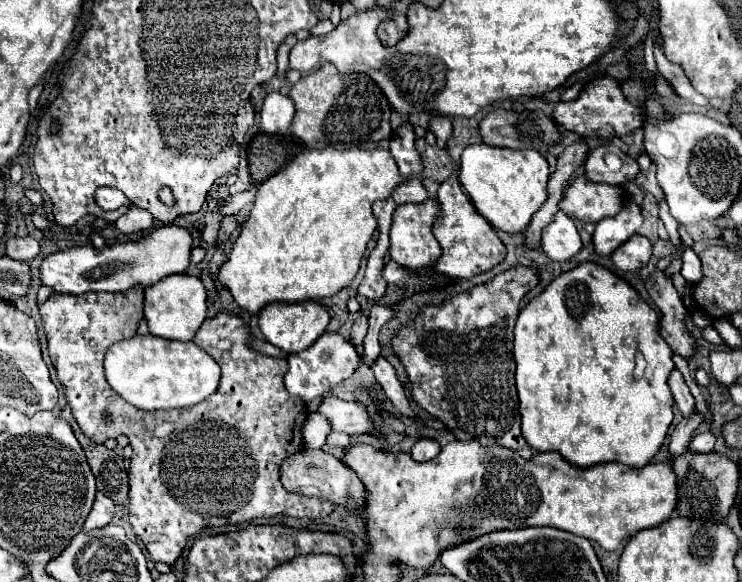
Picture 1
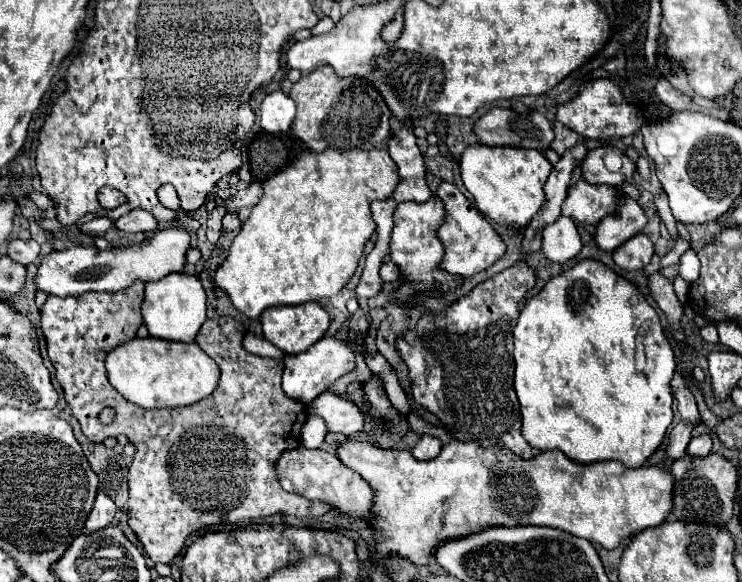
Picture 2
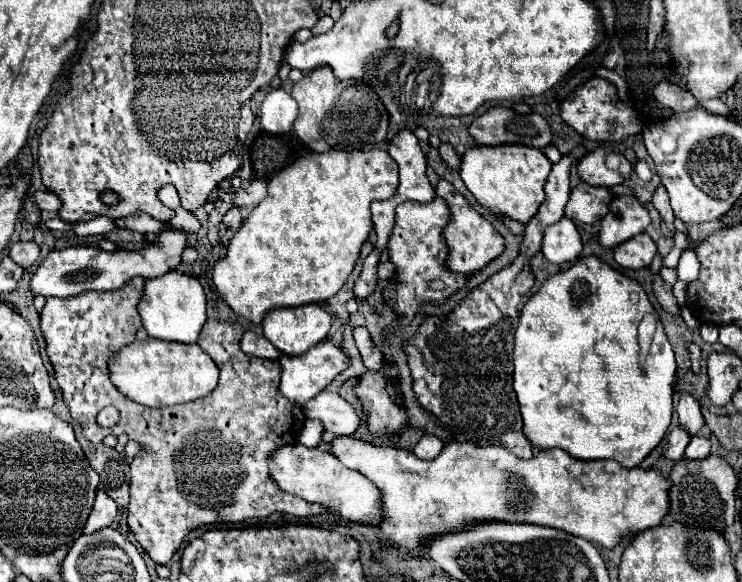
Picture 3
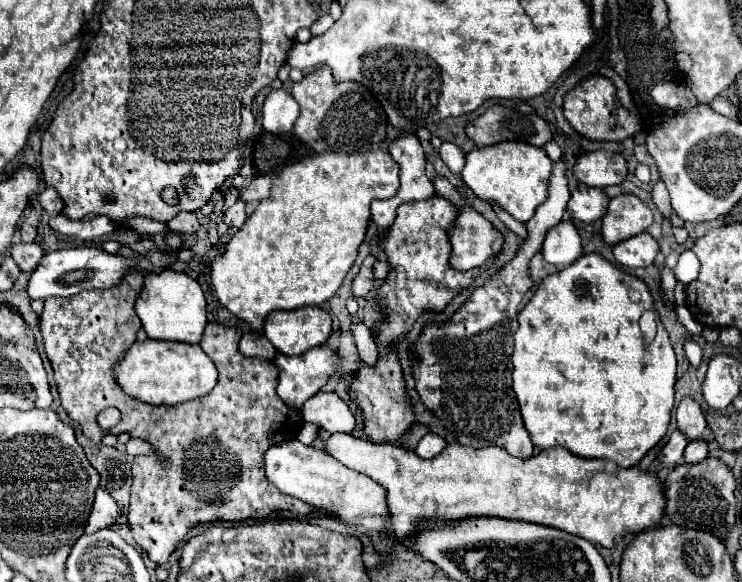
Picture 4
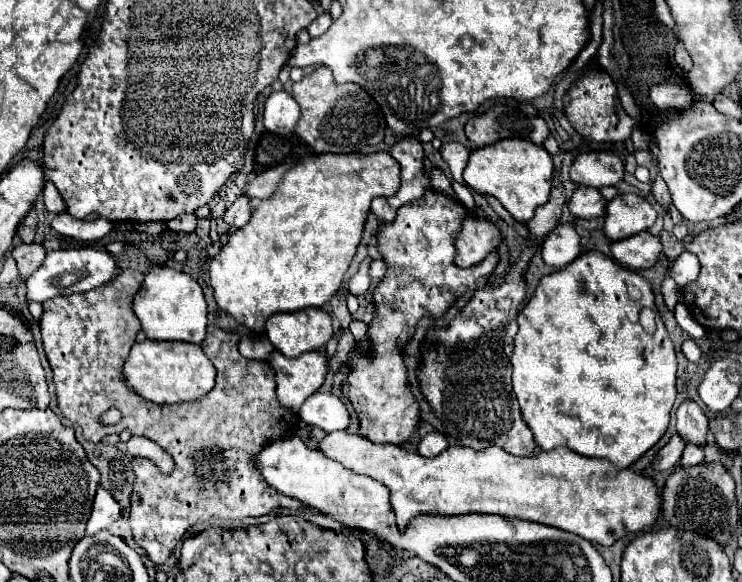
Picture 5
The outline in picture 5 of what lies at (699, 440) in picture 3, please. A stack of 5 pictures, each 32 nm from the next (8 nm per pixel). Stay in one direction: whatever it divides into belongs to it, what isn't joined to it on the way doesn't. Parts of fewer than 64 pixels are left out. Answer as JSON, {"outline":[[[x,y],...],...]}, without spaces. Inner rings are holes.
{"outline":[[[694,444],[692,446],[686,446],[684,448],[684,454],[682,454],[682,466],[684,468],[692,468],[692,466],[696,466],[696,464],[700,464],[704,460],[704,448],[694,448]]]}

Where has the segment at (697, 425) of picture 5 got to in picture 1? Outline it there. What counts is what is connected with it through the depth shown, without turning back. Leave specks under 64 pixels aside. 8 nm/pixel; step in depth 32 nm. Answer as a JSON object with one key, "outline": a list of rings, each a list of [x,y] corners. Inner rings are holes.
{"outline":[[[672,370],[670,378],[668,378],[668,386],[672,390],[672,396],[674,396],[682,416],[686,416],[686,418],[694,416],[696,414],[694,396],[690,394],[690,390],[688,390],[688,386],[686,386],[686,382],[684,382],[684,378],[682,378],[682,374],[678,370]]]}

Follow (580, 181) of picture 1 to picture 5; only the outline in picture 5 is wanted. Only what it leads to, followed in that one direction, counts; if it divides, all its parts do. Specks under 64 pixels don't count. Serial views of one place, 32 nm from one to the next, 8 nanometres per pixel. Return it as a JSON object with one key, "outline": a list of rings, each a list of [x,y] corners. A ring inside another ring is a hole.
{"outline":[[[578,186],[568,204],[570,212],[576,218],[598,218],[604,214],[604,206],[606,206],[606,200],[600,196],[600,192],[588,186]]]}

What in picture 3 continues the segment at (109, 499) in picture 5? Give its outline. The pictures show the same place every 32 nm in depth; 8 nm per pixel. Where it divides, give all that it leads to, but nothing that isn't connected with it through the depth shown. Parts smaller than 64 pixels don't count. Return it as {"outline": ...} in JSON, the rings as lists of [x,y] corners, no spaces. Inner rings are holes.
{"outline":[[[98,490],[96,492],[96,502],[94,502],[94,508],[92,508],[90,516],[88,516],[88,522],[86,522],[84,532],[86,534],[92,534],[96,530],[102,530],[102,528],[110,526],[116,516],[118,516],[116,502],[106,492]]]}

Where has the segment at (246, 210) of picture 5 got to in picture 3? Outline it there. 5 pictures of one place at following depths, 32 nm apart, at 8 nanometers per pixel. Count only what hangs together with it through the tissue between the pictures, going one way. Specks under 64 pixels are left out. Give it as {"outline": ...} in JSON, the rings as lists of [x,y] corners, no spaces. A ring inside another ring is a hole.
{"outline":[[[232,206],[232,208],[226,212],[226,216],[222,218],[222,222],[224,222],[228,228],[238,230],[238,228],[242,226],[242,208],[240,208],[240,206]]]}

